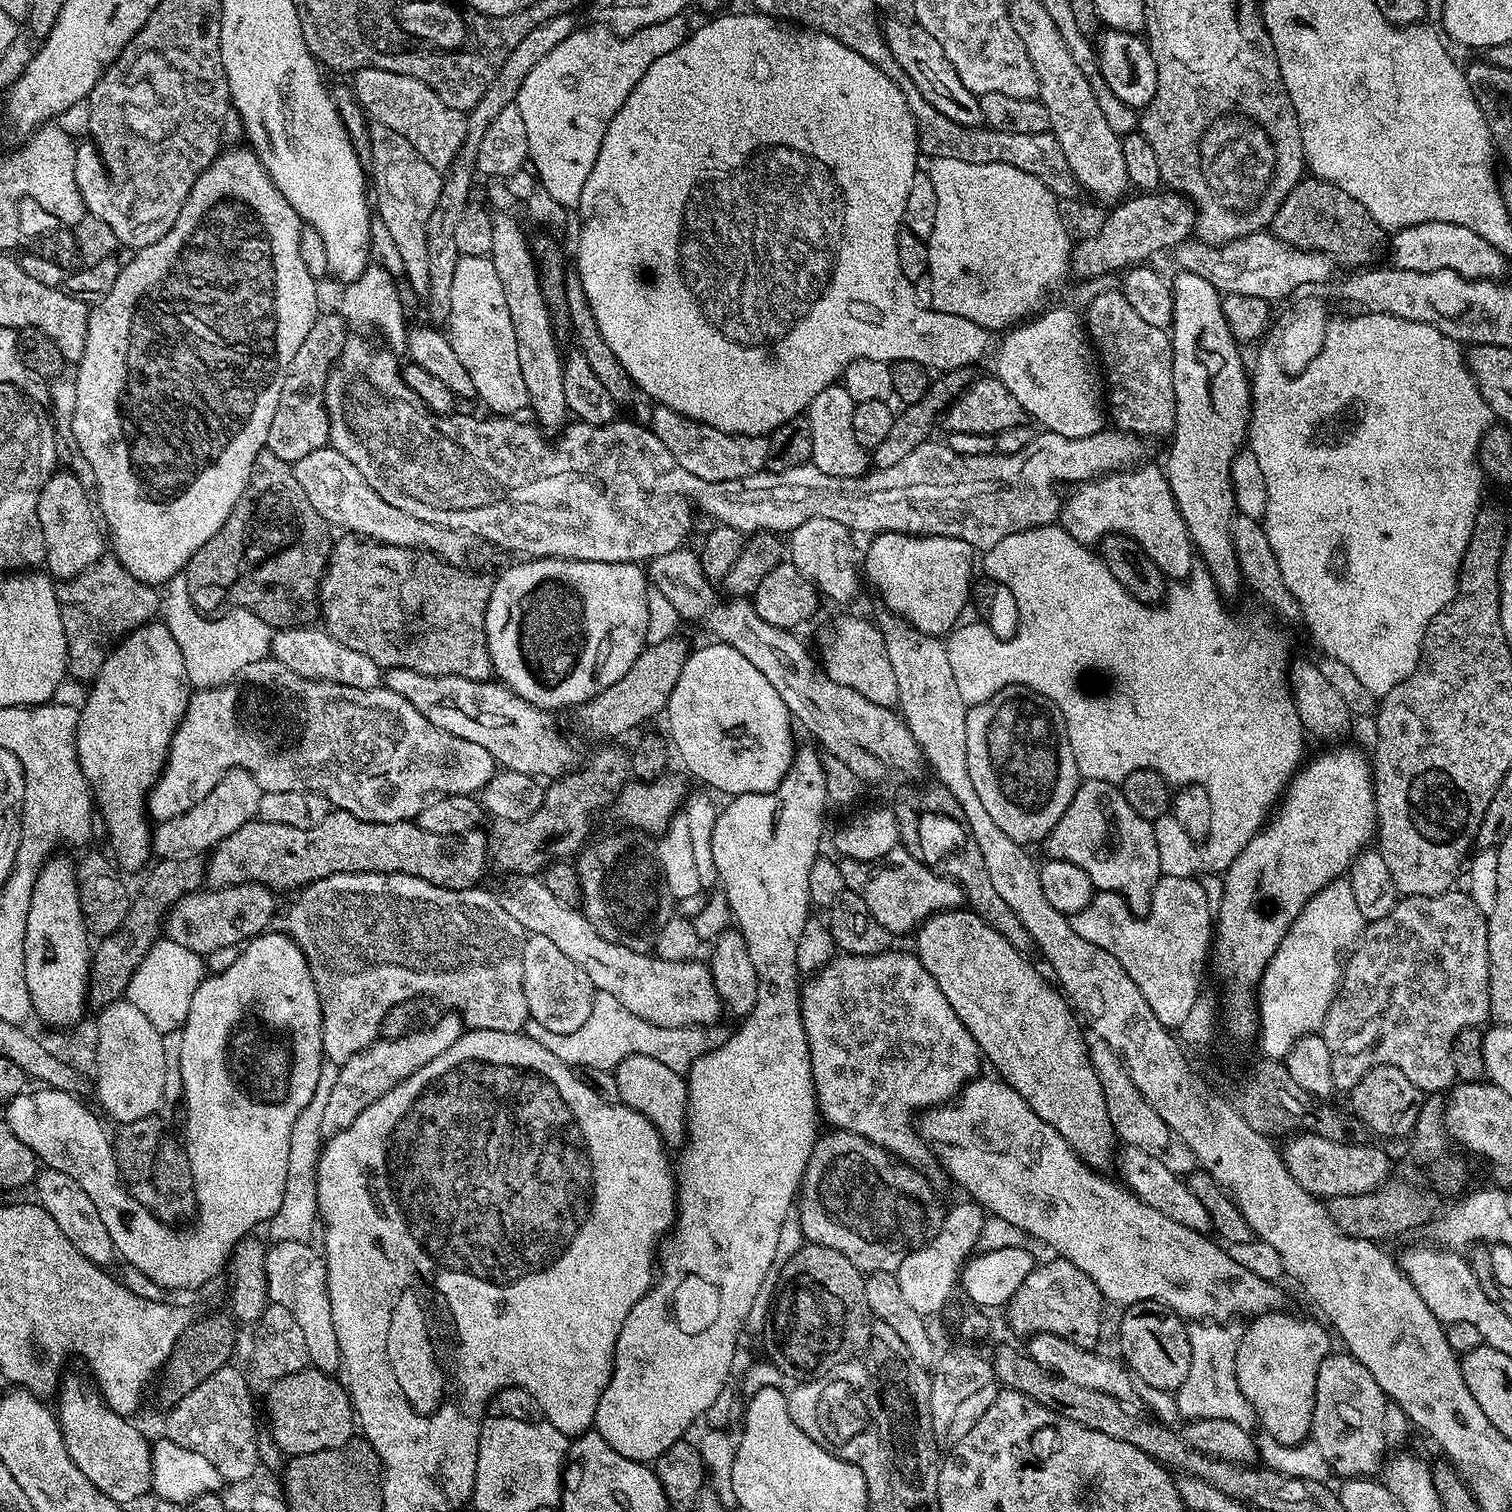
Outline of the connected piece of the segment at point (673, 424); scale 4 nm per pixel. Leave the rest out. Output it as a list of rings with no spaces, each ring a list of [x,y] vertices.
[[[653,407],[650,427],[652,433],[662,438],[663,444],[676,456],[682,470],[690,470],[706,482],[741,480],[755,472],[765,471],[768,463],[768,436],[731,436],[729,432],[706,426],[686,418],[669,408]]]

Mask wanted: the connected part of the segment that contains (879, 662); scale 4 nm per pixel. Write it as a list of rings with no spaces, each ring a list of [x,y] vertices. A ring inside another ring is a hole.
[[[844,620],[840,624],[840,636],[828,636],[824,640],[823,663],[830,679],[838,682],[838,686],[850,686],[850,690],[856,690],[862,698],[878,706],[895,709],[900,703],[898,681],[885,657],[884,636],[878,630],[868,633],[868,624],[864,620]],[[871,656],[876,660],[868,660]]]

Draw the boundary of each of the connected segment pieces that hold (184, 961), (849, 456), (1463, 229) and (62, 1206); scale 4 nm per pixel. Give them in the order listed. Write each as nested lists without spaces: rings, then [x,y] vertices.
[[[161,938],[156,945],[142,958],[142,966],[130,978],[126,999],[146,1018],[150,1018],[150,1026],[154,1026],[162,1034],[175,1033],[183,1029],[186,1018],[190,1014],[190,1004],[194,1002],[194,994],[198,986],[206,978],[204,972],[205,957],[194,950],[186,950],[186,946],[178,946],[178,942]]]
[[[840,382],[830,385],[826,390],[822,390],[822,394],[818,394],[808,403],[806,415],[810,422],[810,438],[814,438],[814,450],[812,451],[810,463],[818,466],[818,470],[822,470],[822,474],[834,474],[838,478],[854,478],[869,471],[869,453],[862,446],[858,446],[858,441],[854,438],[854,410],[856,406],[856,401],[850,398],[850,394],[844,388],[843,383]]]
[[[1422,222],[1409,228],[1401,228],[1392,240],[1391,263],[1397,268],[1433,272],[1452,270],[1467,280],[1499,281],[1504,272],[1506,257],[1503,256],[1486,238],[1474,234],[1466,226],[1454,222]]]
[[[44,1168],[34,1181],[35,1188],[35,1199],[40,1207],[46,1210],[46,1214],[50,1214],[50,1218],[54,1218],[54,1222],[58,1222],[58,1230],[62,1230],[66,1238],[70,1238],[72,1245],[88,1259],[89,1265],[108,1266],[112,1256],[114,1260],[114,1249],[110,1242],[110,1234],[102,1223],[102,1214],[98,1214],[94,1202],[90,1202],[90,1194],[86,1194],[86,1190],[82,1190],[82,1186],[78,1186],[78,1182],[70,1178],[70,1174]]]

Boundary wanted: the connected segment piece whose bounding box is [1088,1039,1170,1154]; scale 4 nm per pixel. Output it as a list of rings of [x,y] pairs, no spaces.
[[[1093,1039],[1089,1043],[1088,1053],[1090,1062],[1098,1074],[1098,1082],[1102,1082],[1106,1110],[1110,1114],[1110,1122],[1114,1126],[1117,1137],[1129,1148],[1137,1148],[1153,1154],[1163,1153],[1163,1148],[1167,1146],[1168,1140],[1170,1141],[1166,1122],[1162,1118],[1158,1118],[1158,1114],[1148,1105],[1146,1098],[1142,1098],[1138,1086],[1134,1086],[1120,1055],[1109,1044],[1098,1039]]]

